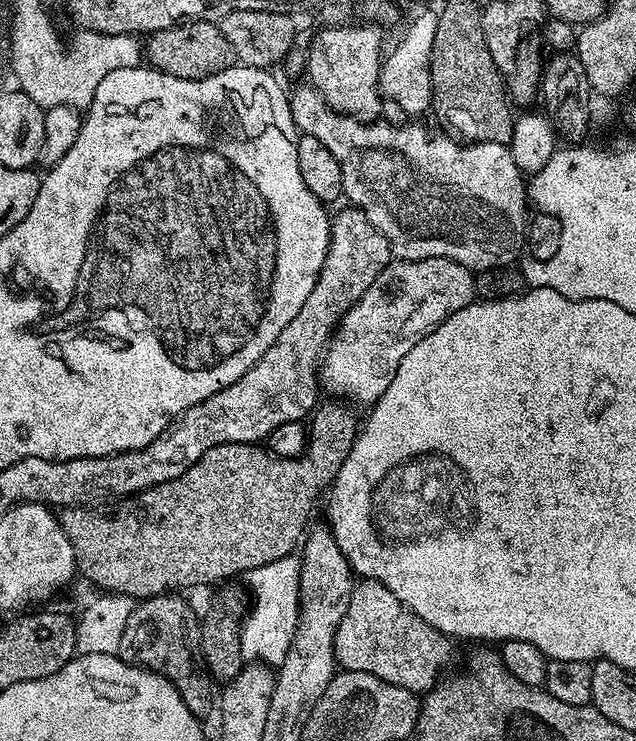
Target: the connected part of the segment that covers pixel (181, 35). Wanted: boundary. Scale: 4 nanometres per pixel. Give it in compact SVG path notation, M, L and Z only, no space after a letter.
M190 20L176 24L173 28L153 32L143 41L142 52L147 63L159 72L187 80L210 78L237 67L238 64L234 49L223 37L219 23L211 20Z

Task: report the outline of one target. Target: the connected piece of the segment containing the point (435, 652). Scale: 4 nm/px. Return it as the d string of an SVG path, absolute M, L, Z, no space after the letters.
M361 579L358 586L353 587L352 603L336 631L336 663L343 671L374 674L382 678L382 682L390 682L394 686L423 694L431 692L443 677L440 675L443 674L444 667L452 660L452 644L449 637L435 632L429 624L422 622L422 618L418 618L418 614L409 612L400 599L386 590L386 586L377 580Z

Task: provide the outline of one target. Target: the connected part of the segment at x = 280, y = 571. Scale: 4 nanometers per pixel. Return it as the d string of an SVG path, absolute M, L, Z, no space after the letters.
M295 556L280 558L247 575L254 602L250 604L240 629L245 661L279 665L292 645L300 617L300 563Z

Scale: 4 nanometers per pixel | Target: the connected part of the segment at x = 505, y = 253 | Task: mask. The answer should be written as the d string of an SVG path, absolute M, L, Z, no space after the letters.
M311 86L291 89L290 103L292 106L292 117L297 129L305 136L318 138L318 142L322 142L322 146L326 146L326 150L330 150L330 154L334 154L334 158L338 158L338 166L342 166L342 186L344 187L344 196L347 203L364 211L368 221L386 238L386 242L392 248L392 254L395 259L425 260L426 258L450 258L454 262L469 268L473 274L479 274L498 266L512 266L521 259L520 251L523 253L526 248L526 217L530 212L530 201L526 195L525 177L514 162L509 145L499 144L498 142L482 142L481 144L461 142L451 135L448 135L448 137L443 136L440 132L431 132L430 129L423 128L422 125L418 124L420 122L392 125L385 122L355 120L353 116L343 116L342 113L329 108L325 104L323 96Z

